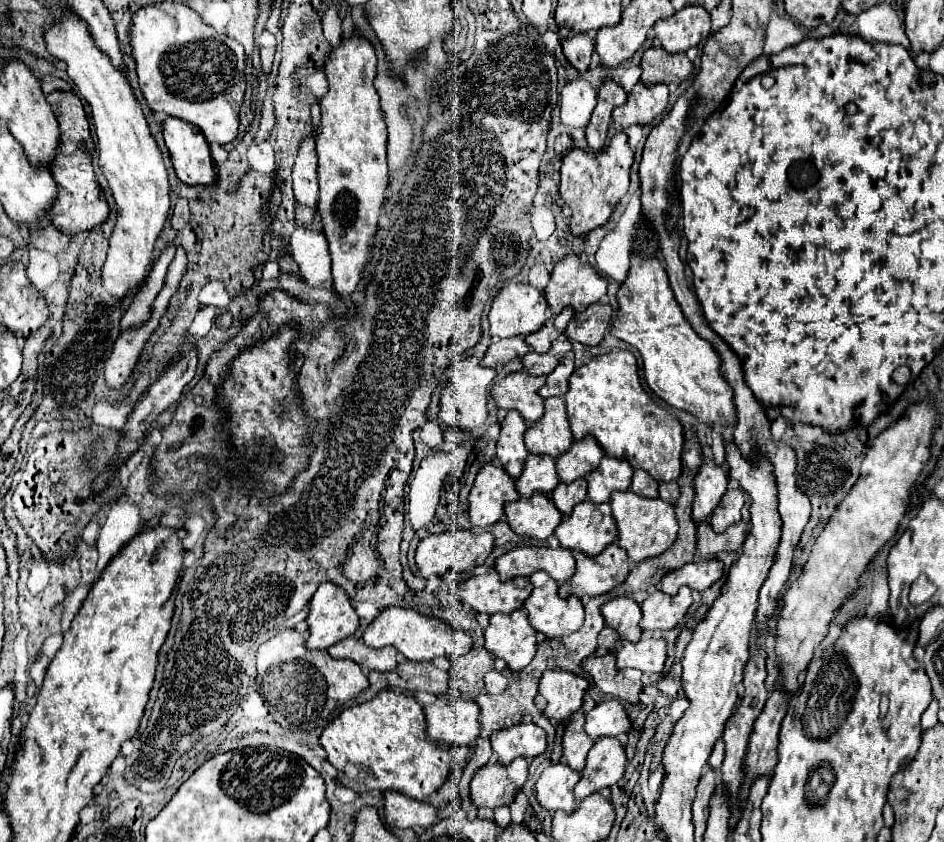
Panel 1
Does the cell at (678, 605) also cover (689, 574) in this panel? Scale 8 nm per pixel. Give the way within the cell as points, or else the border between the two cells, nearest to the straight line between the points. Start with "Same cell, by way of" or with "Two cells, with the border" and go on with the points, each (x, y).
Two cells, with the border (661, 590), (664, 593), (667, 593), (668, 595), (674, 596), (683, 586), (688, 586), (695, 594)

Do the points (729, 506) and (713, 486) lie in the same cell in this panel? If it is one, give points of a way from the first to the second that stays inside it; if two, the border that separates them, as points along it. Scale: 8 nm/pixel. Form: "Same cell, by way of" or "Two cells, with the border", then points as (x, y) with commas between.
Two cells, with the border (708, 521), (709, 518), (712, 516), (714, 509), (720, 504), (723, 494), (727, 491), (727, 489)

